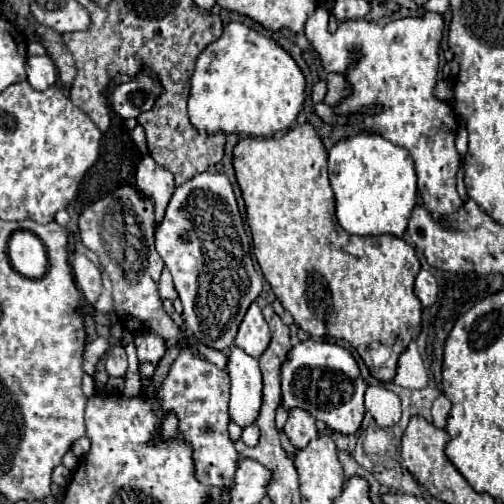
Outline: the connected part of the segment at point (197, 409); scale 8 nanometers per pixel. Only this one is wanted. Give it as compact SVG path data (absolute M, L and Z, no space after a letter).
M182 350L174 360L168 376L160 386L160 400L162 410L168 414L174 410L178 414L178 438L184 438L194 448L194 464L196 464L196 478L208 486L230 486L236 462L240 454L236 452L230 436L228 436L228 374L214 364L202 360L194 350Z

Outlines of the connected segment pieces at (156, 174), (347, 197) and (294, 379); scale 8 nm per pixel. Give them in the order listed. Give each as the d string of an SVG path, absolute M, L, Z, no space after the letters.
M144 156L136 170L136 186L144 196L154 200L156 222L160 222L174 194L174 176L166 168L158 166L150 156Z
M360 132L348 136L344 140L338 140L328 151L328 176L332 190L336 194L336 218L348 234L358 234L358 236L404 234L410 212L416 204L416 172L414 172L414 162L406 148L392 144L380 134Z
M312 338L306 342L300 342L288 352L286 362L282 364L282 404L284 408L286 410L304 408L316 420L322 420L328 428L340 434L356 434L356 430L360 428L362 418L364 418L364 392L366 392L366 382L360 376L356 358L346 348L334 342L320 342Z

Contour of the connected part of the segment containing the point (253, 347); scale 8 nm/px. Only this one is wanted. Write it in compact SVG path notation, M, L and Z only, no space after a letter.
M250 304L240 328L238 328L238 334L236 334L236 340L234 340L236 346L240 346L246 354L254 356L254 358L260 358L262 352L268 348L270 344L270 328L258 308L258 304Z

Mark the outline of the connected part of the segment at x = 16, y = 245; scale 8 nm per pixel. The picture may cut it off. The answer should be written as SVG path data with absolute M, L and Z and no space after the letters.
M26 230L12 234L8 242L8 258L12 266L26 278L42 278L48 268L44 244L40 238L36 238L36 234Z

